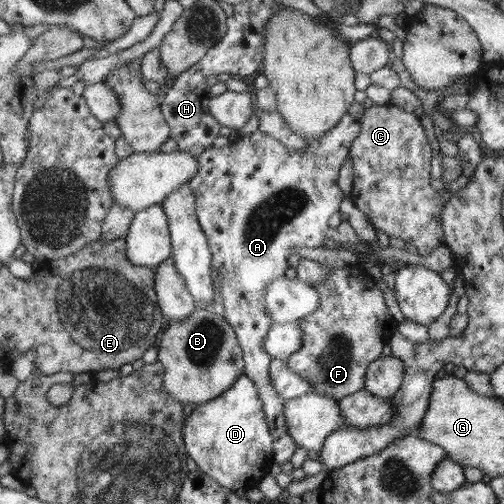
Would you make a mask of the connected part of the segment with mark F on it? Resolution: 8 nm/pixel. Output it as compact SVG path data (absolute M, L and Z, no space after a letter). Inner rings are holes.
M362 264L348 265L344 268L328 266L328 269L330 274L326 280L311 285L320 293L320 308L300 320L305 333L302 348L292 354L286 362L293 372L302 375L312 385L314 392L341 399L364 389L364 376L368 366L381 358L384 346L390 342L392 334L397 332L397 322L390 316L383 292L375 284L376 280L367 274Z

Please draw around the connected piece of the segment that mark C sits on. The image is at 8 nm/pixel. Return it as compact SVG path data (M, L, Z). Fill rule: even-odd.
M390 103L374 104L365 109L364 118L360 120L360 134L354 138L349 149L348 155L353 165L353 184L349 197L359 212L364 212L371 220L375 230L380 228L389 238L400 238L413 244L422 256L445 244L441 214L450 192L447 187L436 191L430 184L430 161L433 155L419 117Z

